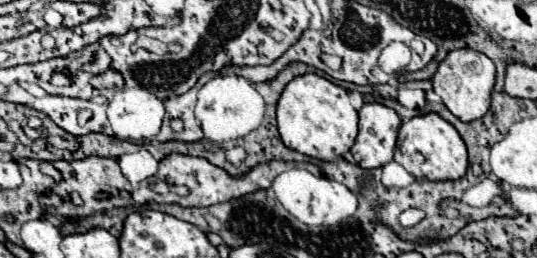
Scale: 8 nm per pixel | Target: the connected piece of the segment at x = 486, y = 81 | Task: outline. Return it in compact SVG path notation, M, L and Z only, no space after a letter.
M456 49L448 53L446 61L440 63L436 75L432 77L432 85L434 91L442 97L442 103L448 107L448 111L460 121L470 123L482 119L488 113L494 79L496 79L496 67L484 53L472 49Z

